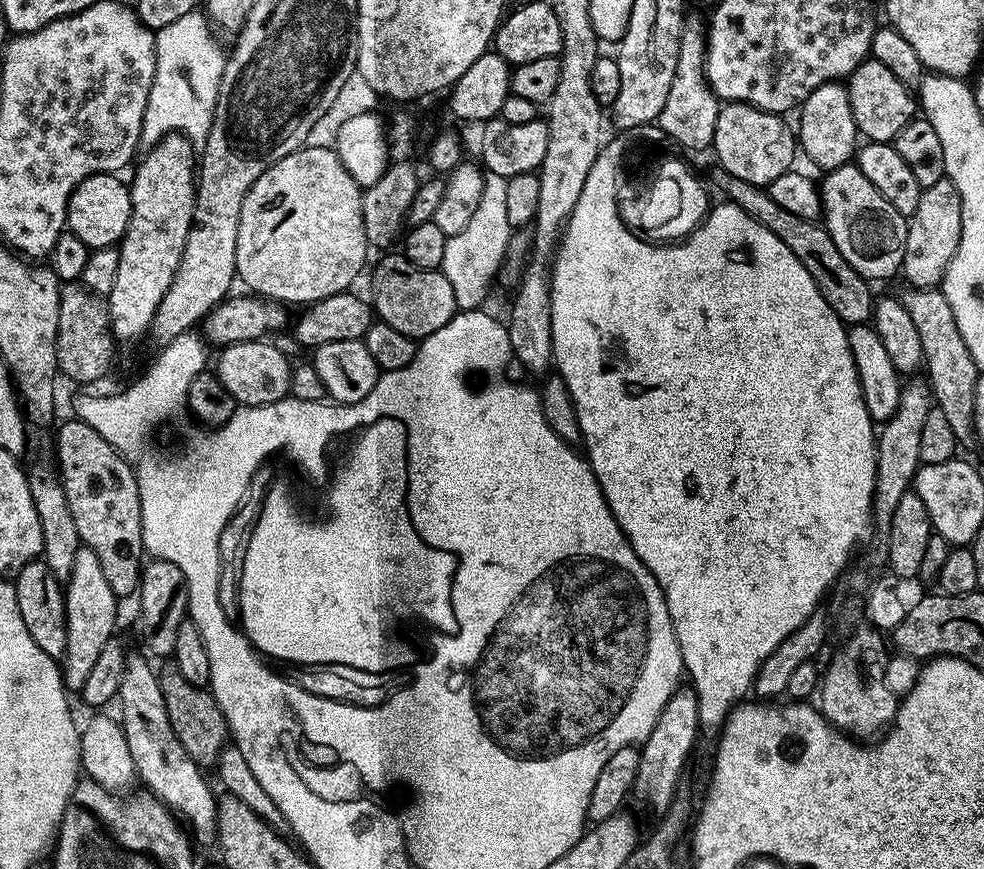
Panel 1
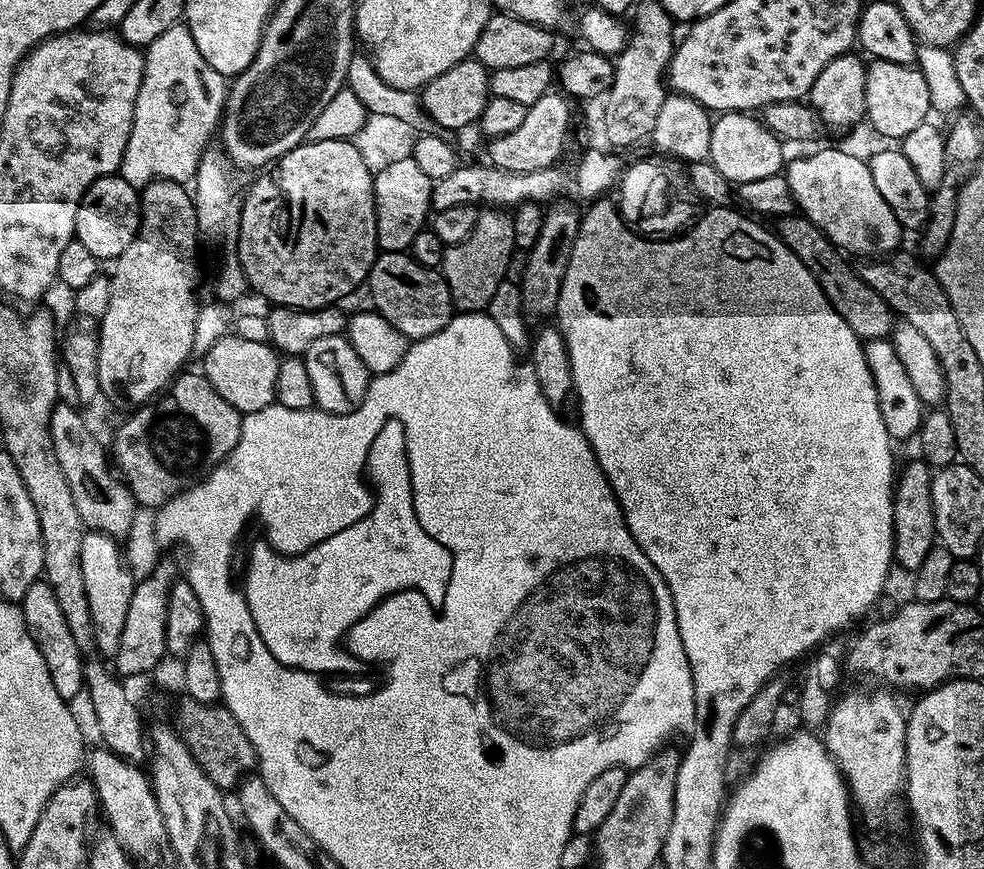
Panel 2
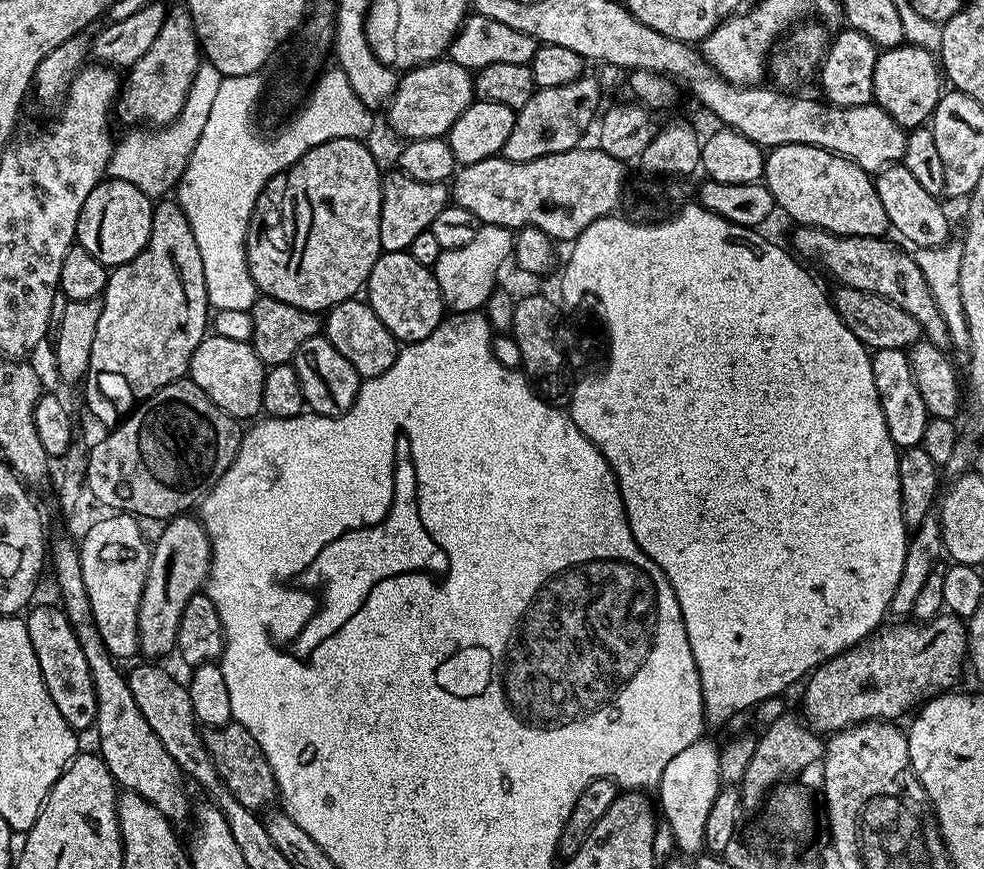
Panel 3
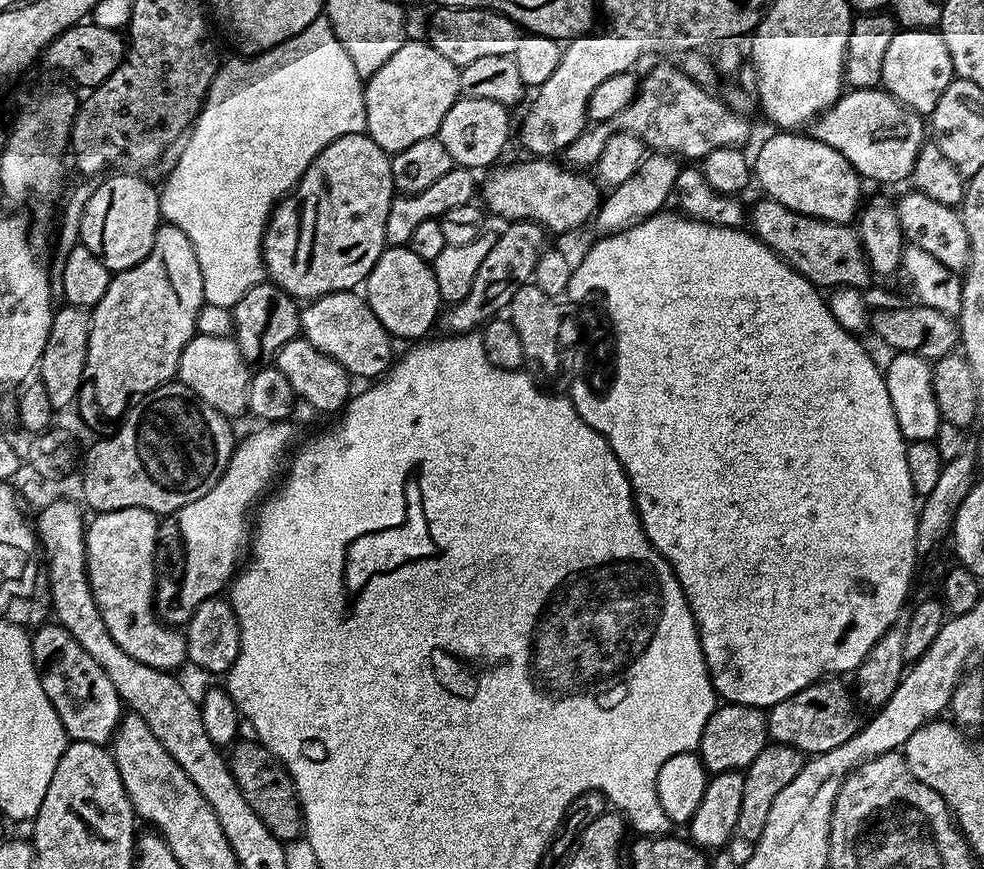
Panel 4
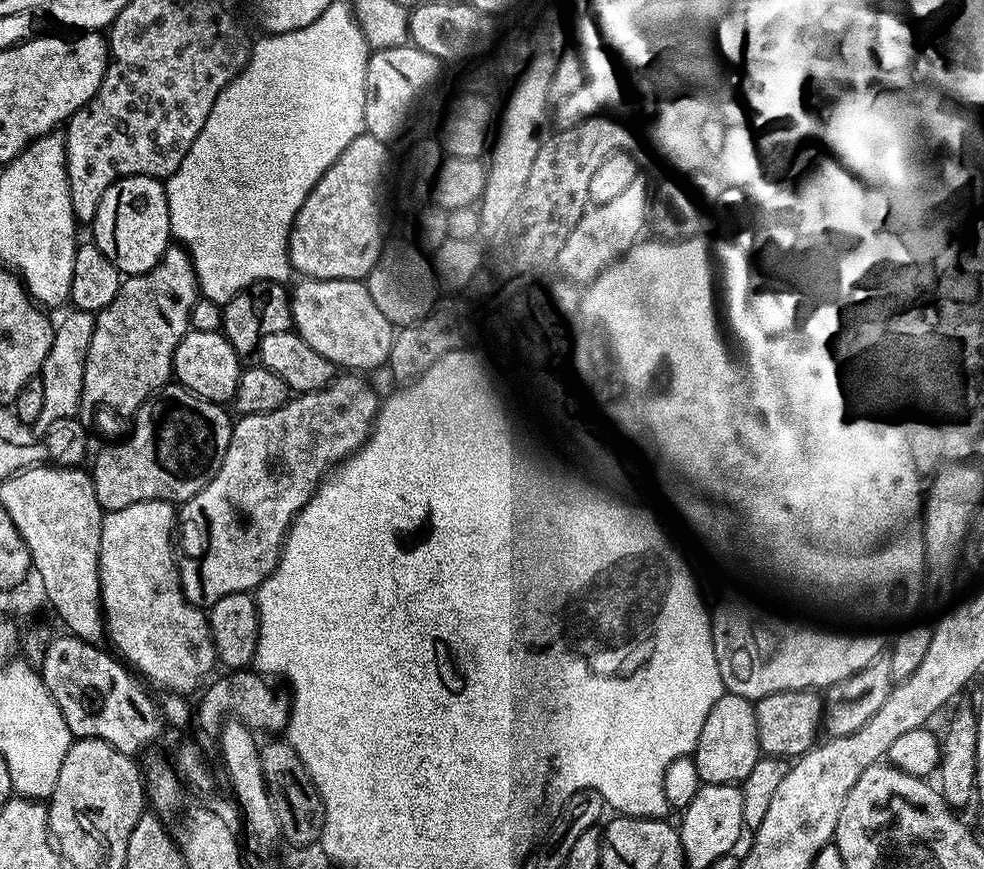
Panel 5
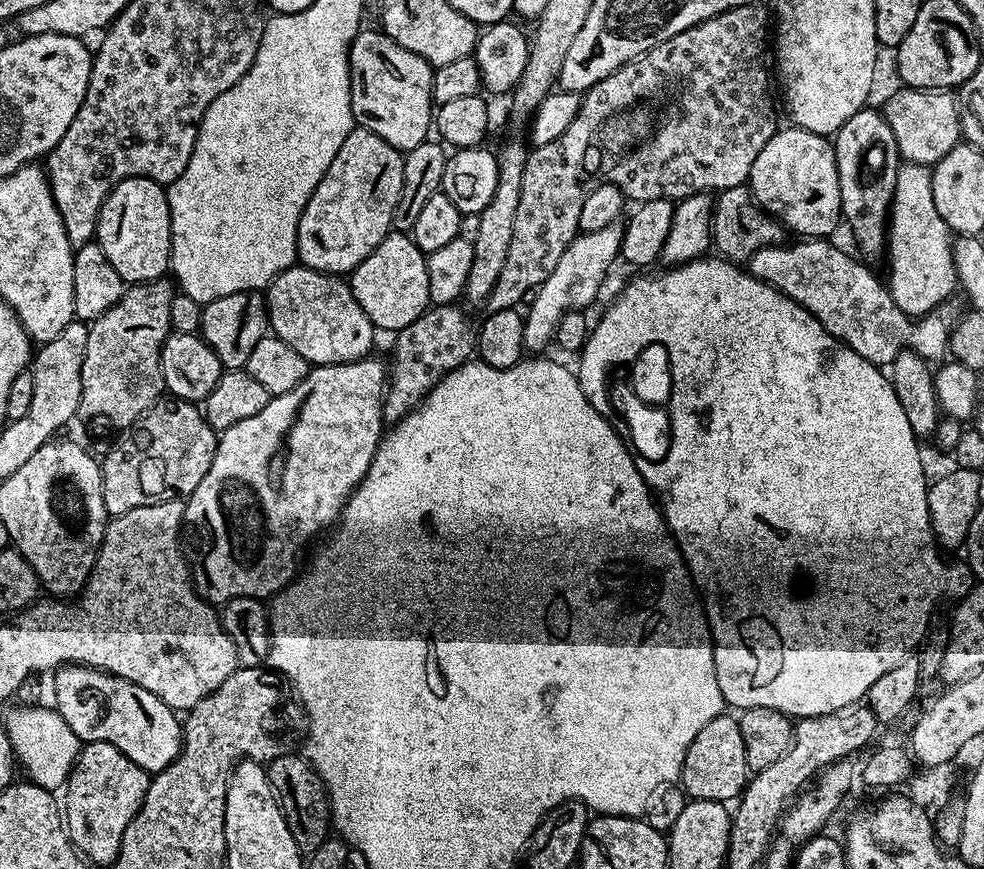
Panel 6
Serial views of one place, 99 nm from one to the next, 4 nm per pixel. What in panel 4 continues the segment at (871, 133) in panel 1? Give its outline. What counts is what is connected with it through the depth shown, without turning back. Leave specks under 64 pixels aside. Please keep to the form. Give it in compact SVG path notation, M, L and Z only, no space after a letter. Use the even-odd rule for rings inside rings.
M906 28L897 30L890 38L890 47L886 50L886 58L882 61L882 78L880 83L884 91L890 93L898 102L902 102L919 116L931 117L934 106L938 106L938 98L942 98L946 86L950 86L954 79L950 50L946 50L946 42L939 31L931 28Z

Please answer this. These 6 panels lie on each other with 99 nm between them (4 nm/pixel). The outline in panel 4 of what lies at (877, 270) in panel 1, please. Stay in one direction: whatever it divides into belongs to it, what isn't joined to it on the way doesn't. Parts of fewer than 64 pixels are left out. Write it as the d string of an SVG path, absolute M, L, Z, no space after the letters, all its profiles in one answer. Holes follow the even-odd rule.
M811 134L796 140L796 212L804 208L801 213L807 216L817 216L835 224L852 224L862 207L860 184L862 177L834 146L818 142Z

